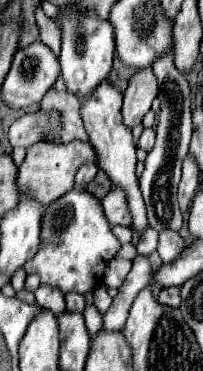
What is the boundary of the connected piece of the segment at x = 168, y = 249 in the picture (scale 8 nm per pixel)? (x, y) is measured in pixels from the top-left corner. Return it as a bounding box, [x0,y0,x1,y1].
[157,229,185,263]

